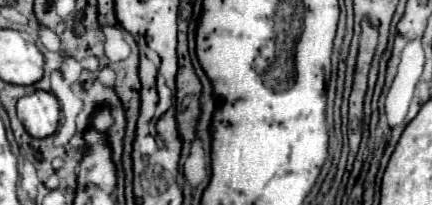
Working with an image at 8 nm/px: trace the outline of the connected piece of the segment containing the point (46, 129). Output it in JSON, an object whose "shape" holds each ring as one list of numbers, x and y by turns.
{"shape":[[35,90,17,102,17,118,33,138,51,136,59,126,59,112,59,100,45,90]]}

